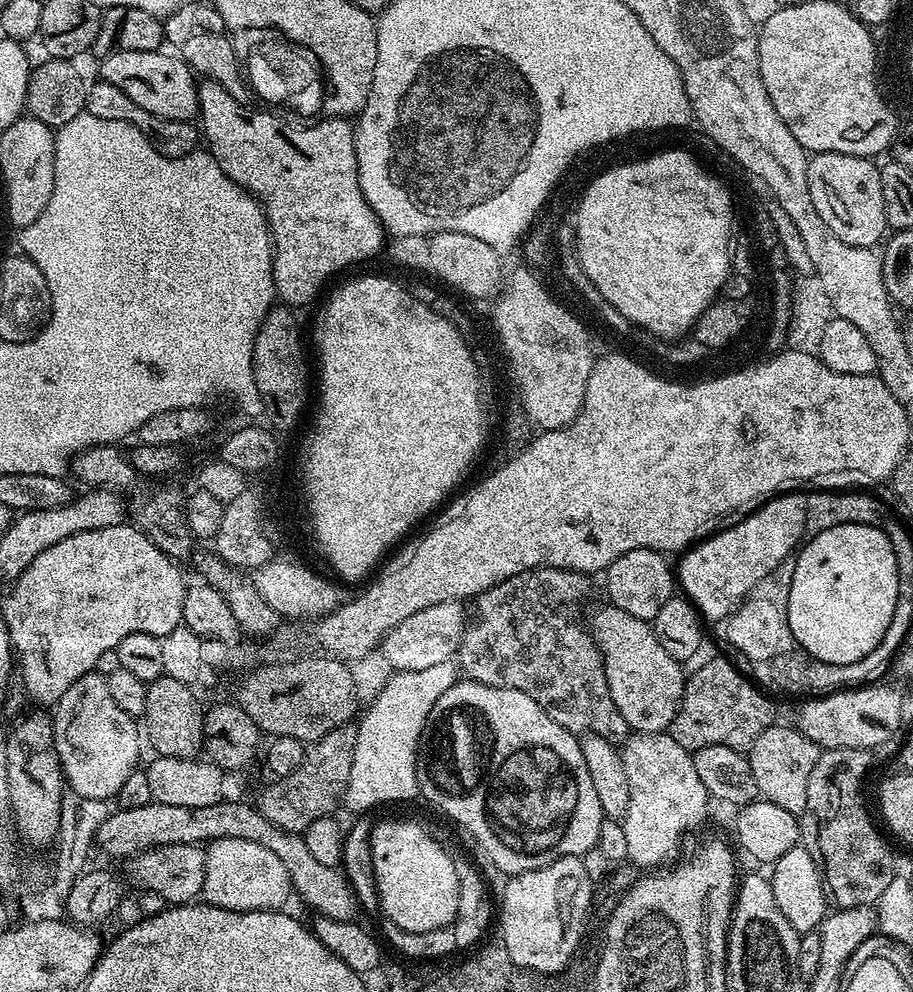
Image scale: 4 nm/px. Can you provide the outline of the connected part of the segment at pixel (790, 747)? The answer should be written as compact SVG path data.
M774 722L746 750L750 770L754 770L754 782L758 782L758 790L763 799L774 802L774 806L782 806L782 810L790 810L797 814L808 812L808 789L810 774L814 771L814 762L818 762L821 749L806 734L802 734L795 726Z

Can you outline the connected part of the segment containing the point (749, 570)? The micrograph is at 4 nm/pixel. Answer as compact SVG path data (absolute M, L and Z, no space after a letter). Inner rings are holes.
M800 492L785 493L773 497L762 507L751 511L736 523L721 529L720 533L699 541L681 555L680 566L676 568L676 578L681 591L691 600L700 614L710 622L717 622L729 615L752 592L753 587L765 576L774 571L788 555L791 555L805 535L807 508L809 501Z

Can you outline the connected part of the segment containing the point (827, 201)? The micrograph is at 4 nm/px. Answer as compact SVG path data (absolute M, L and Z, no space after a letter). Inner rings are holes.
M818 152L808 161L810 202L814 202L818 218L850 246L872 248L886 236L888 219L882 202L882 178L880 168L872 164L875 163L869 157L837 152Z

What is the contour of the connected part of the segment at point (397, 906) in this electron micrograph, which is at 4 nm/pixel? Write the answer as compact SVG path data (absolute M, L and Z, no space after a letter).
M384 820L372 826L372 857L374 874L380 895L380 912L394 926L411 932L429 932L447 928L458 914L458 874L454 870L452 852L444 849L424 828L408 820Z

